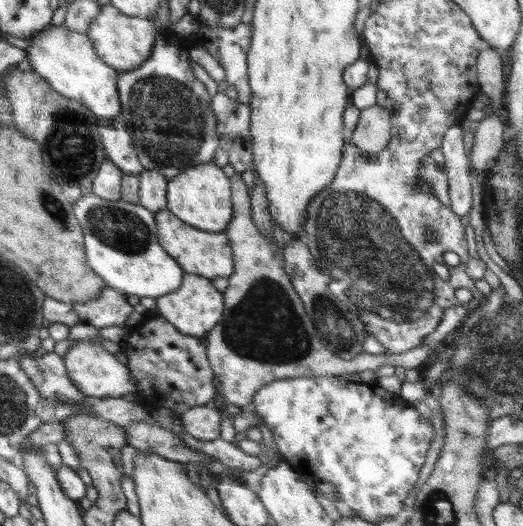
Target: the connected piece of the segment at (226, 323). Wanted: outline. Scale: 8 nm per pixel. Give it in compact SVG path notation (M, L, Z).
M235 172L230 177L232 189L233 215L229 226L224 230L230 241L234 261L234 272L228 277L229 285L225 292L222 319L204 337L206 344L206 356L213 368L214 377L220 393L223 393L225 401L233 405L247 407L252 403L255 392L264 385L278 379L298 377L323 377L342 374L373 371L384 365L393 365L393 355L360 353L351 361L345 361L332 354L318 338L316 327L311 323L302 301L292 286L287 272L284 270L284 256L275 241L259 234L253 223L250 193L245 182L241 179L242 172Z

